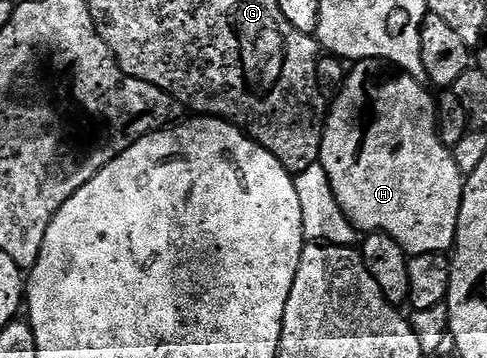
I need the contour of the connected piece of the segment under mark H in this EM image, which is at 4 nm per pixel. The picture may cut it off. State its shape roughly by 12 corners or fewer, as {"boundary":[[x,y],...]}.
{"boundary":[[347,69],[319,163],[357,229],[456,242],[465,173],[425,85]]}

